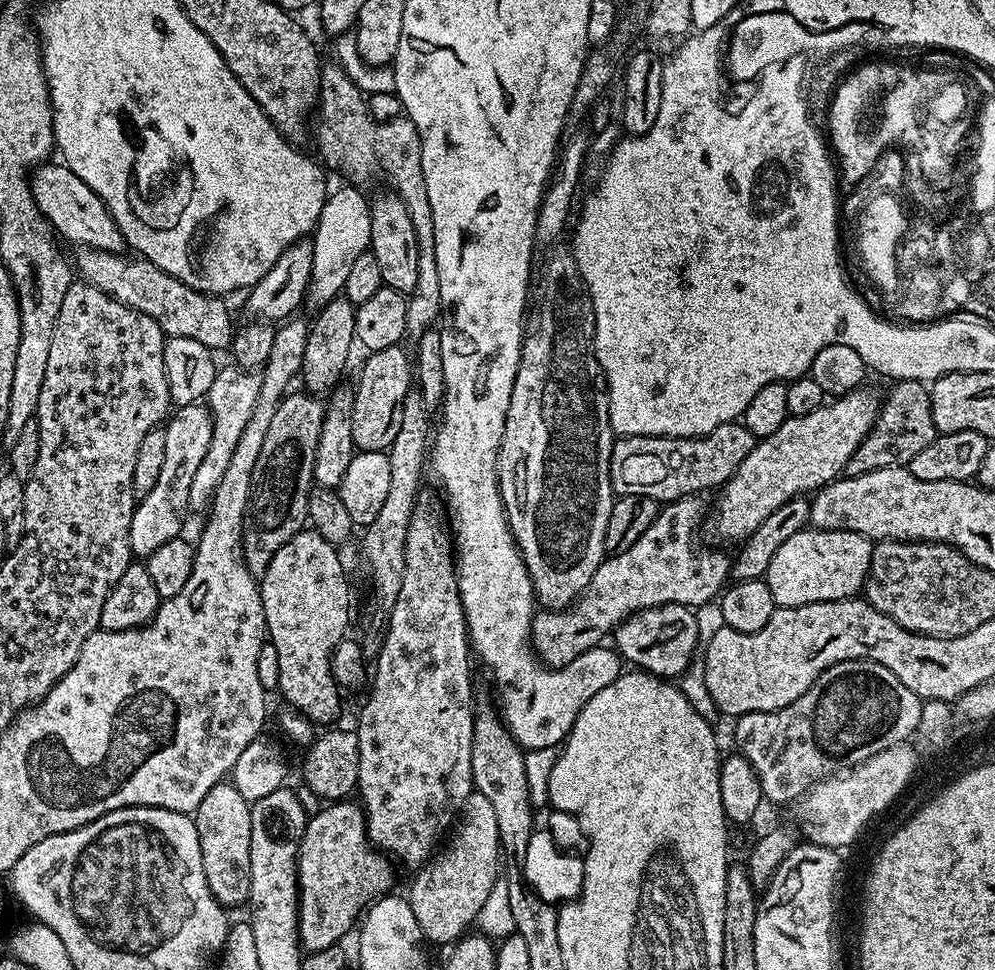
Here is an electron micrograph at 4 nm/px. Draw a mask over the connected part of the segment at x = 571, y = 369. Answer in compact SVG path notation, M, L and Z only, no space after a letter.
M571 251L555 252L544 264L540 309L536 312L536 325L531 325L520 350L520 365L512 383L508 417L498 449L500 497L504 499L508 528L528 568L539 603L548 610L575 604L590 578L594 578L594 570L606 559L606 522L610 522L614 499L610 478L614 433L608 417L608 381L594 351L594 306Z

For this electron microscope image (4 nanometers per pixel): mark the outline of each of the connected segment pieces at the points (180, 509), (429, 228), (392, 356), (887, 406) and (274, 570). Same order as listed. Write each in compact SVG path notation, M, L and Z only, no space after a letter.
M203 403L191 404L185 408L176 408L167 421L166 462L162 462L162 470L158 473L158 482L154 482L154 490L146 494L132 511L130 522L130 546L133 557L146 558L163 546L165 542L177 539L181 535L180 527L184 524L184 511L189 511L188 499L190 486L210 447L212 432L212 413Z
M338 66L325 67L320 73L320 99L314 113L314 140L320 151L319 159L329 169L349 176L351 183L356 186L365 186L379 172L389 180L400 201L410 210L410 222L414 222L414 234L418 234L418 286L408 296L406 310L406 326L408 336L417 338L436 324L435 320L441 315L440 311L440 283L438 282L438 262L436 261L436 243L434 242L434 214L430 210L430 198L426 195L426 178L422 178L422 142L414 122L401 114L392 120L379 121L372 119L368 112L365 97L358 86L350 82L350 78Z
M400 344L367 353L352 398L352 441L361 452L383 452L394 442L406 398L414 388L414 364Z
M898 380L891 387L888 396L886 392L883 397L874 426L866 434L866 438L862 438L858 450L850 454L850 462L846 462L843 470L844 476L870 474L870 470L907 466L914 454L926 450L926 446L936 440L938 433L934 426L929 389L919 380Z
M305 530L294 534L294 538L290 538L290 542L286 542L278 550L278 554L274 554L274 558L270 558L270 566L266 566L263 576L259 577L260 597L262 598L262 610L264 611L264 627L266 629L267 639L274 646L274 650L278 650L278 689L279 695L284 695L284 700L289 709L295 710L301 716L307 716L313 725L328 726L333 723L332 719L340 712L340 695L342 689L336 683L334 674L332 673L332 655L334 654L334 646L338 646L338 642L345 639L348 628L348 576L344 573L344 564L340 561L337 545L326 542L326 538L322 538L322 534L315 530Z

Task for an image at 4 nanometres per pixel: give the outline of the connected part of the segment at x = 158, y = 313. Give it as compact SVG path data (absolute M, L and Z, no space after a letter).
M77 247L75 252L76 264L74 260L74 268L83 283L91 284L93 288L102 290L107 296L122 302L130 309L138 310L143 316L154 318L167 337L194 338L195 341L200 342L213 352L219 352L222 349L225 351L231 347L236 328L232 326L230 312L219 295L195 291L185 283L178 282L172 275L162 273L143 258L126 260L123 255L102 252L97 248Z

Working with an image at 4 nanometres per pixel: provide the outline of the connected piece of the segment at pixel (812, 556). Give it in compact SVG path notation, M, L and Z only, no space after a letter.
M809 526L794 534L794 538L788 539L778 549L778 554L774 554L770 562L770 570L762 578L770 586L770 594L774 594L777 608L797 608L819 600L851 600L863 589L864 581L868 578L873 547L873 541L857 532Z

